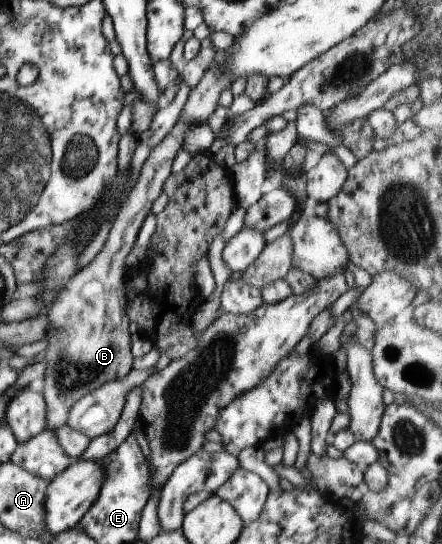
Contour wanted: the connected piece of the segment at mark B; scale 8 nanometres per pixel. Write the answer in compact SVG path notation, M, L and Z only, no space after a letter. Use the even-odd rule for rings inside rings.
M217 51L206 75L197 88L190 91L177 123L143 163L139 179L121 205L105 247L89 265L74 275L48 309L47 348L42 352L47 358L42 395L46 400L48 430L55 431L65 426L69 411L81 397L109 381L126 377L132 371L132 334L129 332L130 320L126 315L126 298L122 289L127 256L145 218L152 211L153 203L164 192L165 183L172 175L173 160L183 148L190 128L208 124L209 117L218 107L220 94L235 81L226 73L225 60L226 51Z

